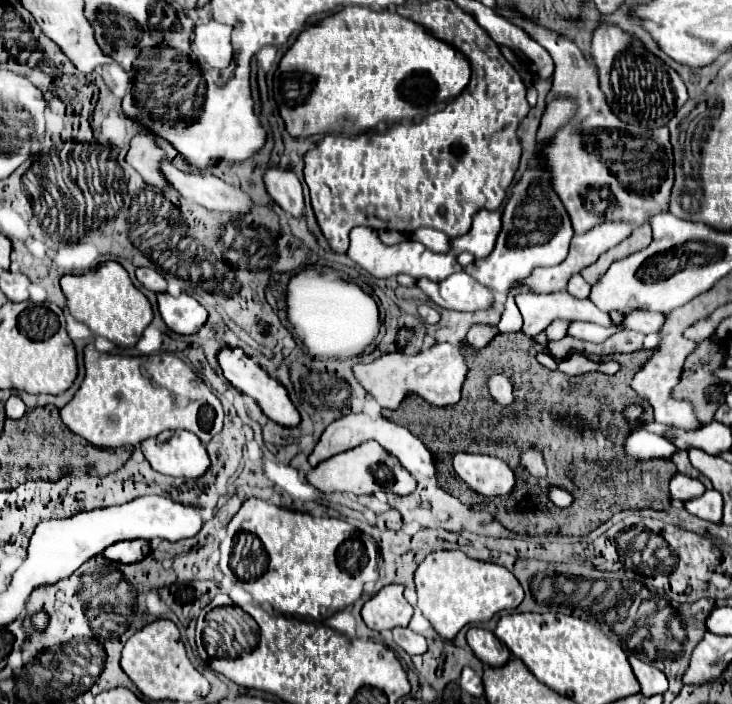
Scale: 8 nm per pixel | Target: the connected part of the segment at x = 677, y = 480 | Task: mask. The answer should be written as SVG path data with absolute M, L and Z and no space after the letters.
M675 474L669 482L669 490L671 490L671 498L679 498L679 500L689 500L691 496L699 496L703 486L699 480L693 480L685 474Z

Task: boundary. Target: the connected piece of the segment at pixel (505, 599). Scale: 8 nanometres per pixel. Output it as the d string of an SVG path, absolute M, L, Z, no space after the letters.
M459 550L431 552L415 572L415 586L419 610L445 640L453 640L465 624L489 622L501 610L515 610L523 600L523 588L507 568L473 560Z

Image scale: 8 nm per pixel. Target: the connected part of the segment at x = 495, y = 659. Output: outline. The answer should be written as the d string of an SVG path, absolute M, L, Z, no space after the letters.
M469 628L467 630L467 642L469 642L473 654L485 666L503 666L511 658L509 648L493 632L489 632L489 630Z

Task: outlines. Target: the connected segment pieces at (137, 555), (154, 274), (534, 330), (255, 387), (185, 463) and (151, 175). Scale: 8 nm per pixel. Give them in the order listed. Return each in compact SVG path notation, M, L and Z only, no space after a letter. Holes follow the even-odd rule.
M133 540L133 542L117 542L113 546L107 546L105 552L101 552L103 558L121 562L121 564L133 564L143 560L149 554L149 542L147 540Z
M137 268L135 270L135 276L137 280L151 292L165 292L167 288L167 282L165 278L157 272L157 270L151 270L151 268Z
M567 291L551 294L517 294L514 298L523 316L523 332L535 336L545 330L555 318L589 320L601 326L611 326L609 314L597 310L593 302L573 298Z
M229 346L221 348L221 350L217 352L217 362L219 362L219 366L223 364L221 370L223 370L223 376L229 378L227 382L231 382L237 390L249 394L249 396L261 406L261 410L263 410L271 420L275 420L275 422L279 422L279 424L283 424L283 426L295 426L295 424L299 424L299 412L297 412L295 406L291 404L291 400L289 400L287 390L283 388L283 384L279 384L275 378L271 378L271 376L269 376L261 366L257 366L241 348L229 348ZM241 362L249 362L249 366L247 366L247 364L243 366Z
M167 430L141 444L151 468L167 476L199 478L209 468L209 458L199 438L185 430Z
M139 132L131 140L131 148L127 152L127 162L143 176L145 182L167 190L165 178L159 174L159 162L163 158L163 150L157 146L155 138L147 132Z

